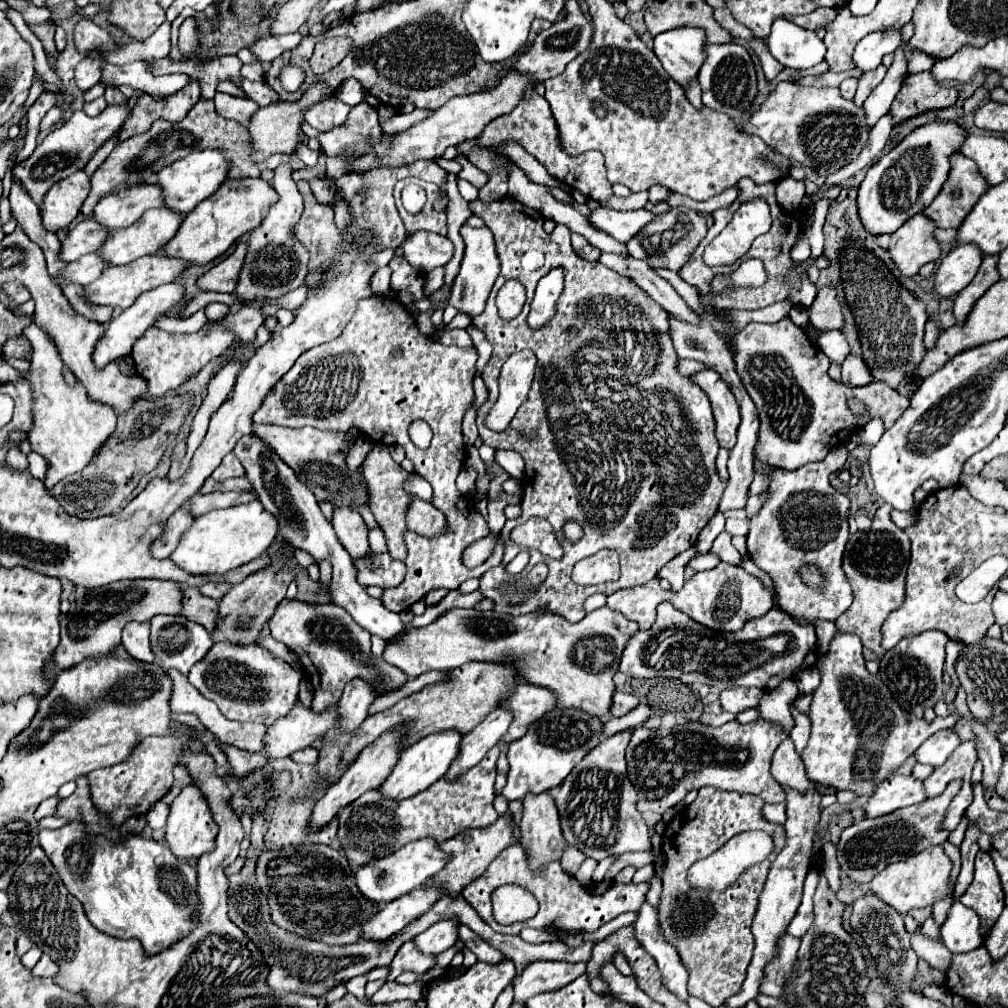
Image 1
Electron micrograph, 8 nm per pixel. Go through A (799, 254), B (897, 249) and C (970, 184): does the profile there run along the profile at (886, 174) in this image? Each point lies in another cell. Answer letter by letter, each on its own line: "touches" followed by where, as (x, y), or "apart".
A: apart
B: touches (905, 221)
C: touches (943, 183)

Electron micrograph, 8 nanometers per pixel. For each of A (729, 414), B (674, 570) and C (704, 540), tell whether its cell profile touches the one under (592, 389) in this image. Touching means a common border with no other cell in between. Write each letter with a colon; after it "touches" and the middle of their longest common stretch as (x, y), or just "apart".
A: touches (710, 407)
B: touches (673, 558)
C: touches (704, 526)

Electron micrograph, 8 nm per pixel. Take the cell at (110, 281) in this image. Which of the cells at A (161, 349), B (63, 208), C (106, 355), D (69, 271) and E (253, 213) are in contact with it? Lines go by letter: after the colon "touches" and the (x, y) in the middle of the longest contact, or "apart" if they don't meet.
A: apart
B: apart
C: touches (144, 292)
D: touches (97, 277)
E: touches (173, 257)

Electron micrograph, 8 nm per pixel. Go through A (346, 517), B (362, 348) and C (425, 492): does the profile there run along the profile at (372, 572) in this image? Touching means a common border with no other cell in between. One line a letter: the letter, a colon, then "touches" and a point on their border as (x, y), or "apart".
A: touches (362, 556)
B: touches (403, 577)
C: apart

